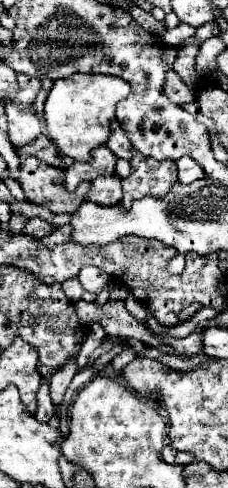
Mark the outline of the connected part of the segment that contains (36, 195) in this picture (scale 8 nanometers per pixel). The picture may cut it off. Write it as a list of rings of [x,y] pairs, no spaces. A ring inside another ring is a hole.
[[[34,157],[20,161],[18,183],[24,189],[28,203],[44,205],[52,213],[74,213],[84,201],[90,183],[80,183],[78,189],[70,193],[62,181],[64,181],[62,169],[50,167]]]

